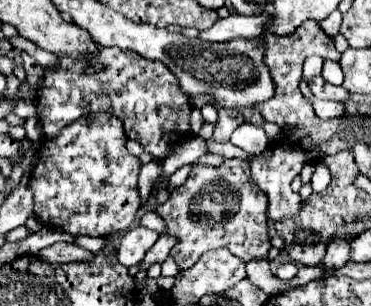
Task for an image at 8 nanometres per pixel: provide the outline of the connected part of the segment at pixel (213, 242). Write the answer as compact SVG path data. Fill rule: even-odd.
M230 158L220 166L194 164L186 182L176 186L166 202L156 204L154 212L166 222L164 234L178 240L170 250L170 256L182 272L192 268L202 252L216 248L228 248L244 262L266 260L270 250L266 208L268 198L250 178L250 164L246 160ZM224 222L232 222L232 226L216 226Z

